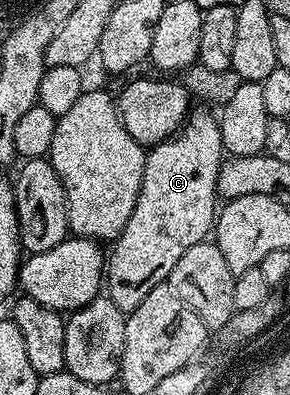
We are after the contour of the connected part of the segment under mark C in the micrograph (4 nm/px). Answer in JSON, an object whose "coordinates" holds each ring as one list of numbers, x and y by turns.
{"coordinates":[[190,109,183,125,171,138,166,138,158,146,152,147,145,155,143,180,131,220,118,238,113,239,107,254,107,265,103,275,107,296,122,312,139,308,140,302,151,292,151,288,168,283,171,268,179,264,179,256,195,244,206,241,215,226,215,215,219,210,217,177,223,161,221,144,221,124,216,117,208,114,208,109]]}

